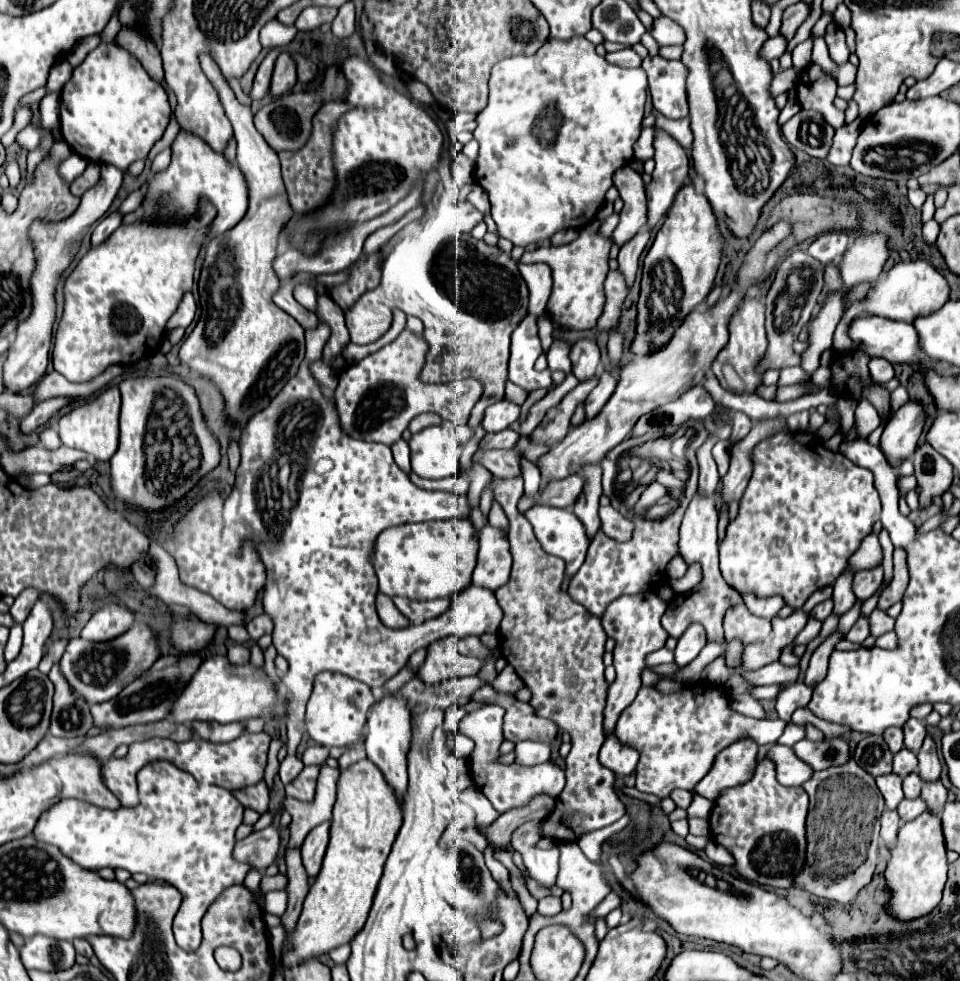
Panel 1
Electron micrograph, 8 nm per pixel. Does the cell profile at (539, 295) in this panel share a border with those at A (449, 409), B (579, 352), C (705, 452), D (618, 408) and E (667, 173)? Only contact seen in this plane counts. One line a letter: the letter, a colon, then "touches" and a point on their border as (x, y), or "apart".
A: apart
B: apart
C: apart
D: apart
E: apart

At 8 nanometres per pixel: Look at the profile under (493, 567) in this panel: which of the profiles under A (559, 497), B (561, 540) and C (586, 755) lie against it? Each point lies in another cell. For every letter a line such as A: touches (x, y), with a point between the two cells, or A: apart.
A: apart
B: apart
C: touches (512, 561)

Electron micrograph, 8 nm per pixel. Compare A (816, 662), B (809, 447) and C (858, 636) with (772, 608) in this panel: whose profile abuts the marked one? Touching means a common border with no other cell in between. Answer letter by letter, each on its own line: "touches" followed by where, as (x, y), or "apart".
A: apart
B: touches (766, 595)
C: apart

